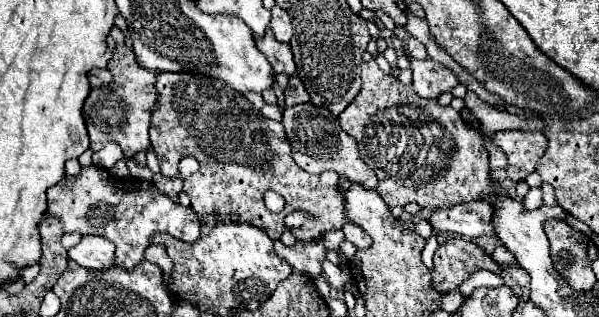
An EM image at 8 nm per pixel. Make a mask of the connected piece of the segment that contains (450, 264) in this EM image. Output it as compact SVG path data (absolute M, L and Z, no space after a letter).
M449 238L437 248L433 258L433 288L437 292L455 290L475 270L489 270L493 274L501 274L499 264L481 246L465 238Z

